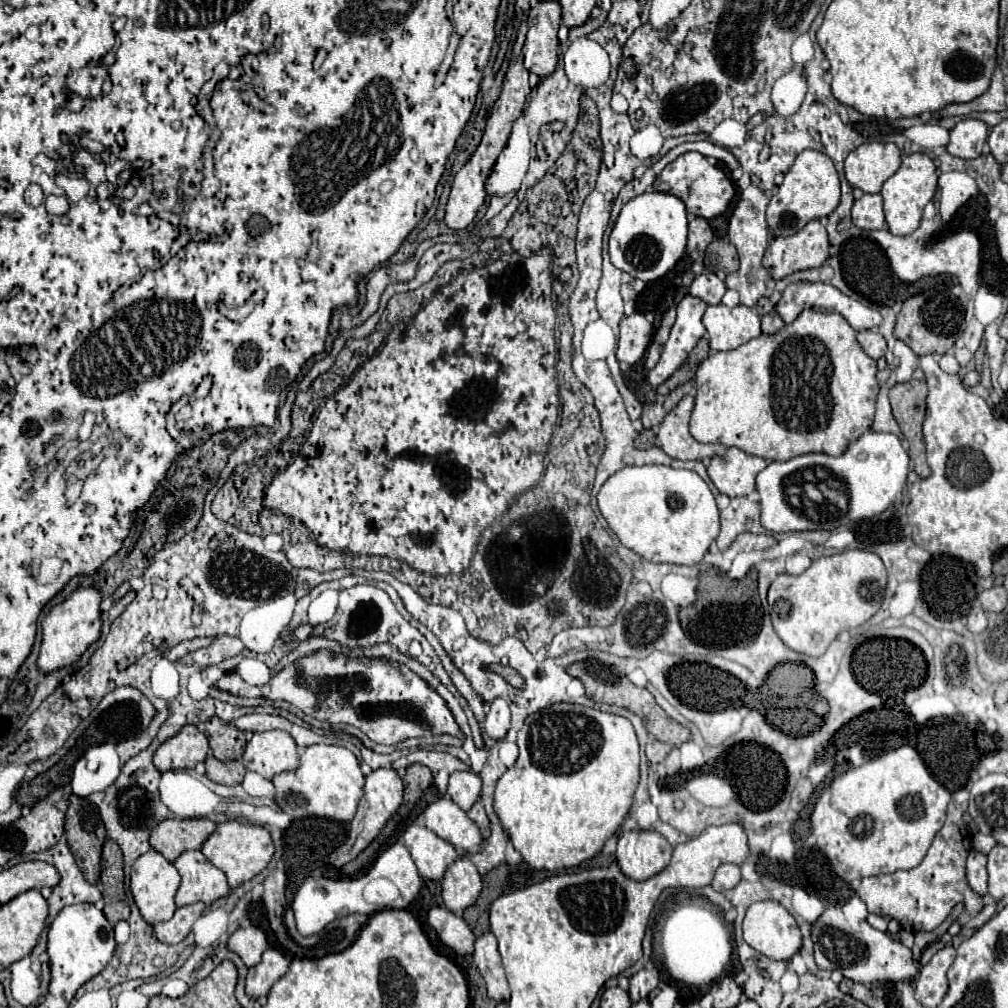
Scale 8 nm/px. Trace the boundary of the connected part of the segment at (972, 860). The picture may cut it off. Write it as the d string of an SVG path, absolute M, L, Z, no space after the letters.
M970 849L968 861L966 861L966 877L970 887L980 893L986 895L988 893L988 883L986 883L986 855L984 853L976 853L976 849Z

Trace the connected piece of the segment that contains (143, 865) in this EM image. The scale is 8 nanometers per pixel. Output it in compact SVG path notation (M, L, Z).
M148 851L144 855L140 855L134 865L132 865L132 873L130 873L130 893L140 909L140 915L142 919L148 923L148 925L156 925L160 921L168 921L174 911L176 911L176 905L174 905L174 893L178 889L178 883L180 883L180 875L178 871L174 869L174 865L170 861L166 861L158 851Z

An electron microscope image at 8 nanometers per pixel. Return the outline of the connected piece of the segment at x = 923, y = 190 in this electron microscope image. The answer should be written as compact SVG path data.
M912 153L902 157L900 169L884 183L882 187L882 197L884 197L884 215L888 223L888 231L892 235L910 235L918 229L922 211L926 203L934 197L936 193L936 165L930 155L926 153Z

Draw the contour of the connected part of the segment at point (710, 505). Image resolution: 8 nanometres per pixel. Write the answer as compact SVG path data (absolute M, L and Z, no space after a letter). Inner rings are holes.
M624 467L602 485L598 507L620 543L652 563L696 565L720 531L718 507L710 487L688 469Z

